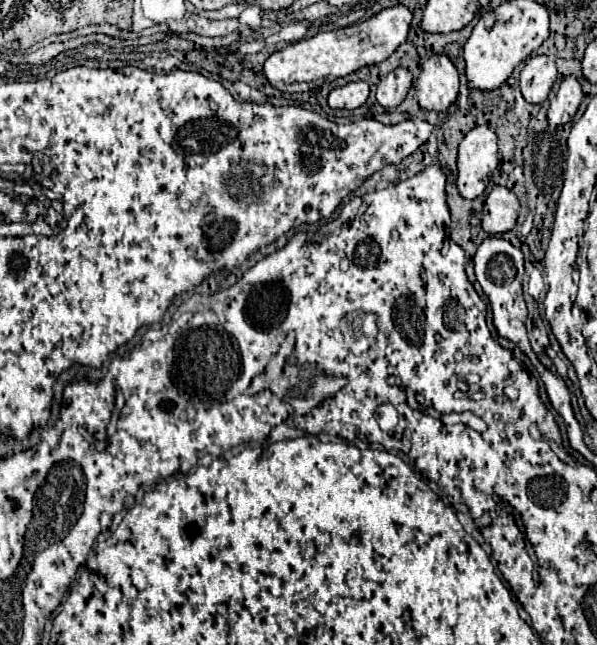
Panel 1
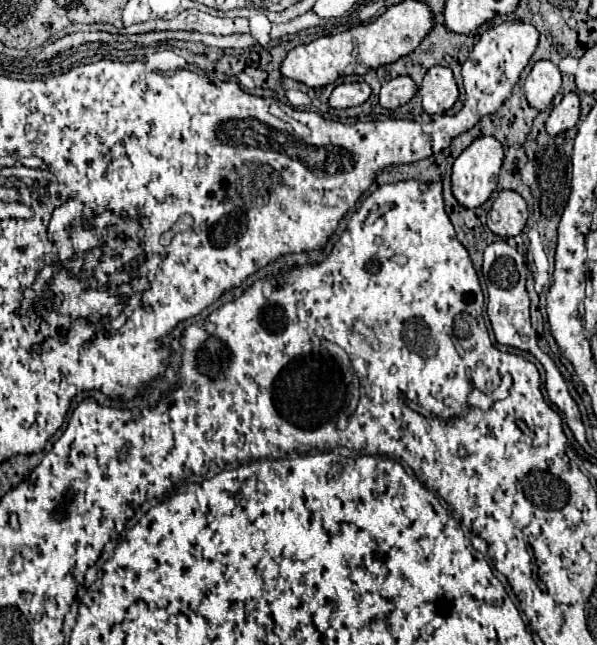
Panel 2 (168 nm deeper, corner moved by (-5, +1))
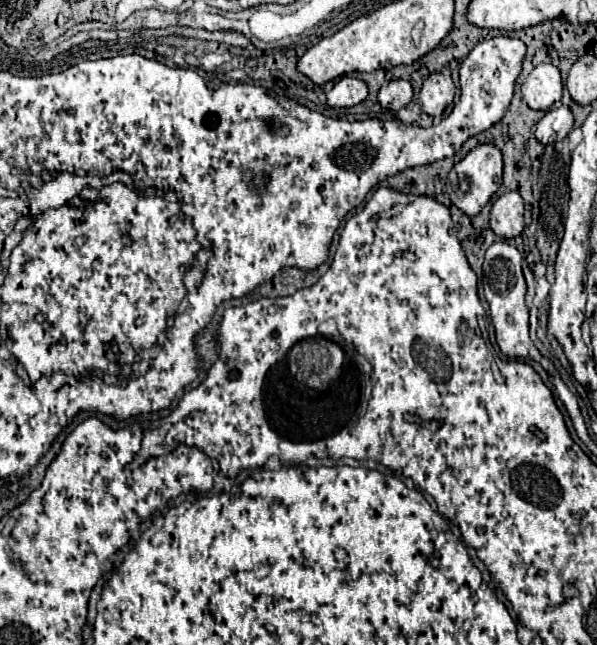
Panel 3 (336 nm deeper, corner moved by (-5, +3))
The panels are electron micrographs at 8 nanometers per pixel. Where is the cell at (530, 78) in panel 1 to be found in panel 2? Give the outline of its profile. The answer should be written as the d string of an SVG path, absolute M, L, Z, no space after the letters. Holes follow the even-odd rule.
M538 60L524 82L528 104L536 110L546 110L560 90L560 70L550 60Z

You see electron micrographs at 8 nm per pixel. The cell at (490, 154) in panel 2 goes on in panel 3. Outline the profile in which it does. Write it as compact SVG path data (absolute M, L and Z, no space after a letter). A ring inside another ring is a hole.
M482 144L482 146L476 146L472 152L468 152L466 158L454 164L446 180L446 192L452 204L456 204L466 216L476 216L496 194L500 184L502 184L502 154L496 146Z

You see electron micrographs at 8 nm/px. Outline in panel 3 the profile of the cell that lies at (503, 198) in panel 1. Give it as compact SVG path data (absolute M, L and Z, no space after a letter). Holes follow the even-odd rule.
M518 192L502 194L490 212L490 228L500 238L516 238L524 230L524 200Z

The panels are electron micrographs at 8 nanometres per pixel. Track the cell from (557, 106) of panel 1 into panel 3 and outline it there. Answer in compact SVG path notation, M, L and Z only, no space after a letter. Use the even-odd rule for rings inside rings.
M560 106L550 110L538 124L536 124L536 140L540 144L552 144L552 142L560 142L568 136L568 132L572 130L574 118L568 106Z

